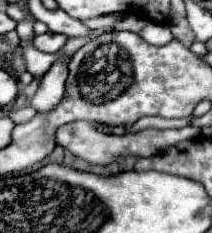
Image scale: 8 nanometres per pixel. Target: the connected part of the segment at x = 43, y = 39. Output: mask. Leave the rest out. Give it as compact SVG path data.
M46 32L46 34L40 34L40 36L34 36L32 44L34 48L42 50L42 52L58 52L64 44L66 44L66 36L64 34L54 34L54 32Z

